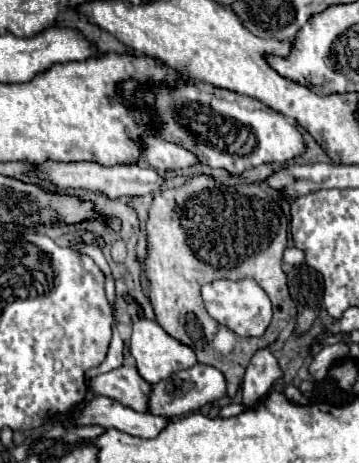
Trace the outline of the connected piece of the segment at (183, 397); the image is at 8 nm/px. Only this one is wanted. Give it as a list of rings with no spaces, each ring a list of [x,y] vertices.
[[[197,363],[195,367],[186,369],[171,375],[169,379],[152,385],[151,387],[151,413],[155,415],[167,415],[167,417],[175,417],[175,415],[183,415],[185,411],[197,411],[201,409],[205,403],[213,403],[217,399],[221,399],[225,395],[227,383],[225,383],[225,375],[211,367],[211,365],[201,365]]]

